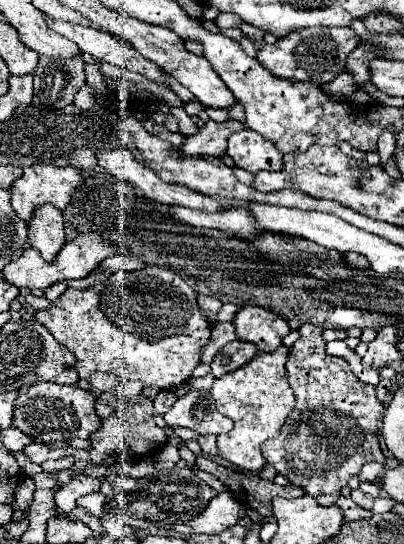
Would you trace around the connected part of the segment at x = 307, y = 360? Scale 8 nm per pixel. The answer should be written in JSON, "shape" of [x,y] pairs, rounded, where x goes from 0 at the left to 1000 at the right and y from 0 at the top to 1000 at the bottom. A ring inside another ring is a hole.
{"shape":[[[752,596],[743,603],[743,621],[718,640],[718,654],[708,665],[708,688],[713,688],[713,702],[733,728],[733,746],[757,746],[757,831],[743,820],[733,820],[738,813],[713,805],[718,794],[733,794],[713,783],[693,794],[688,805],[649,816],[649,835],[658,849],[683,860],[688,871],[713,879],[718,890],[743,893],[762,912],[782,915],[792,930],[822,930],[832,915],[842,912],[842,897],[851,897],[856,886],[876,871],[886,871],[906,849],[941,849],[946,857],[955,857],[955,838],[946,835],[946,824],[941,824],[941,783],[950,768],[950,746],[931,732],[931,713],[891,702],[871,688],[851,658],[807,651],[792,599]]]}

